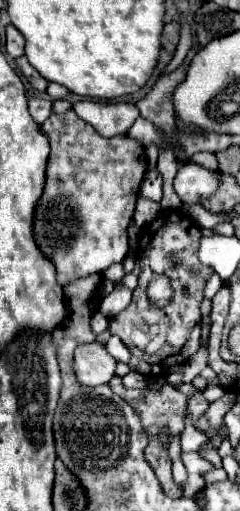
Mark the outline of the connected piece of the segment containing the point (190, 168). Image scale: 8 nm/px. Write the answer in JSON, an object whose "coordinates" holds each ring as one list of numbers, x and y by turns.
{"coordinates":[[189,162,185,166,179,166,179,172,175,176,175,192,187,204,201,204,205,196,213,196,213,192,219,188,219,178,219,170,209,170,205,166]]}

